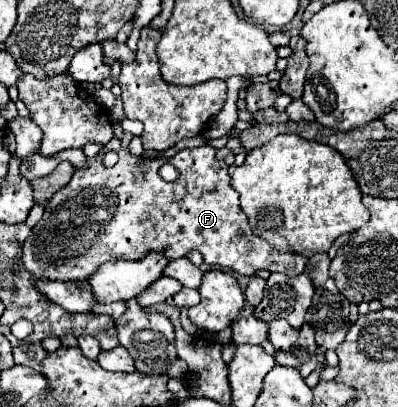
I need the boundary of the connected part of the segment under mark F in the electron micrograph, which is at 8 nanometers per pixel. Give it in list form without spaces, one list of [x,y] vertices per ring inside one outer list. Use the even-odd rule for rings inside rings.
[[[112,138],[98,156],[90,160],[86,170],[76,168],[68,186],[58,190],[54,198],[46,204],[42,220],[32,228],[32,234],[24,240],[22,246],[22,262],[28,272],[32,272],[40,280],[86,280],[94,270],[112,260],[136,260],[144,258],[146,252],[158,250],[166,252],[168,258],[182,258],[188,250],[198,250],[204,256],[204,262],[222,270],[232,270],[244,276],[252,276],[258,270],[282,272],[288,276],[296,276],[304,272],[308,262],[306,256],[300,254],[284,254],[268,246],[266,240],[252,234],[248,226],[246,214],[238,204],[238,192],[230,186],[230,174],[224,160],[216,158],[216,148],[200,146],[194,150],[180,150],[176,156],[166,160],[132,156],[126,148],[120,146],[118,138]],[[104,152],[118,152],[118,162],[112,168],[102,164]],[[162,164],[174,164],[180,172],[178,180],[164,182],[158,174]]]

